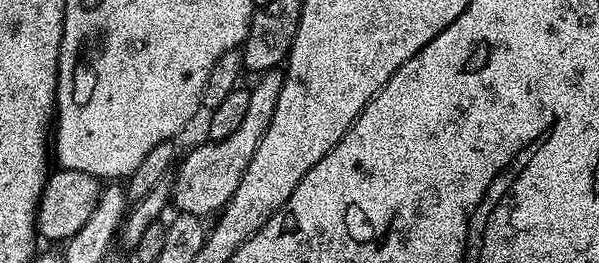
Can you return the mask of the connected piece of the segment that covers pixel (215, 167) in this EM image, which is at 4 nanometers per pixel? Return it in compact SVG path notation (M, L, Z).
M272 70L258 77L255 88L250 89L249 111L233 134L224 140L208 139L207 144L199 144L187 157L180 159L173 179L173 204L179 207L180 213L189 216L204 217L205 214L216 213L233 198L269 122L273 118L273 110L277 108L277 98L281 94L283 72Z

